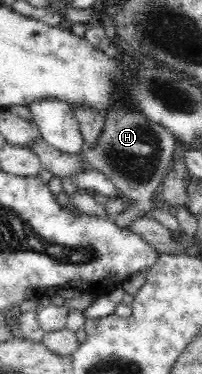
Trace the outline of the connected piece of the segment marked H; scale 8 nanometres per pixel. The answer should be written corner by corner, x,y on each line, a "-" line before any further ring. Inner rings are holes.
115,110
104,116
105,125
102,135
98,137
98,145
94,149
82,149
78,155
68,155
58,149
54,149
41,135
35,137
26,144
46,171
50,171
56,177
72,177
78,170
84,168
96,168
117,187
119,195
125,200
137,201
135,208
126,209
122,215
115,217
113,222
118,229
127,229
136,217
145,211
153,209
151,199
159,193
159,188
167,175
168,165
172,164
174,152
177,150
176,139
163,127
150,123
142,118
136,111

